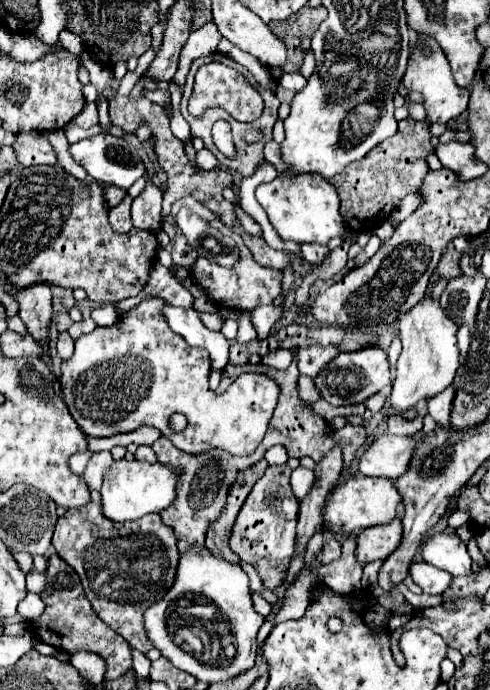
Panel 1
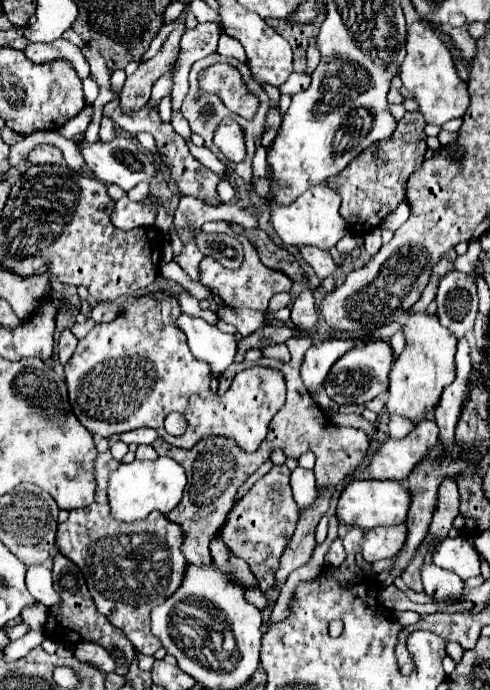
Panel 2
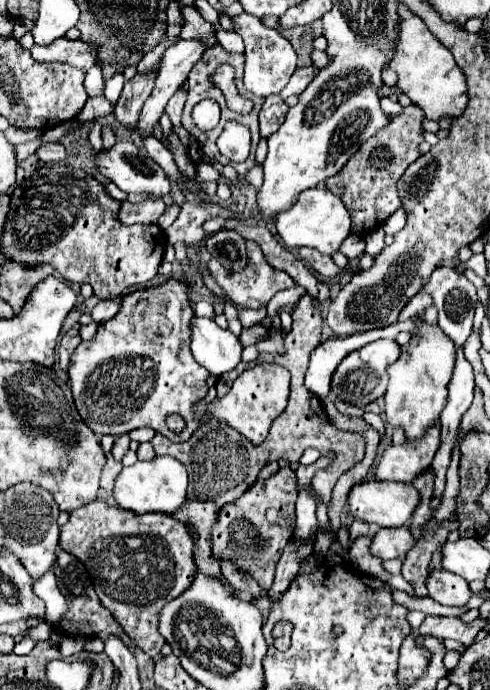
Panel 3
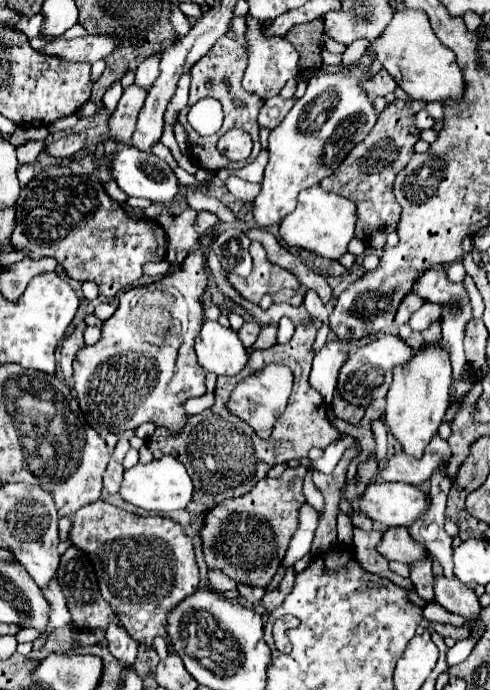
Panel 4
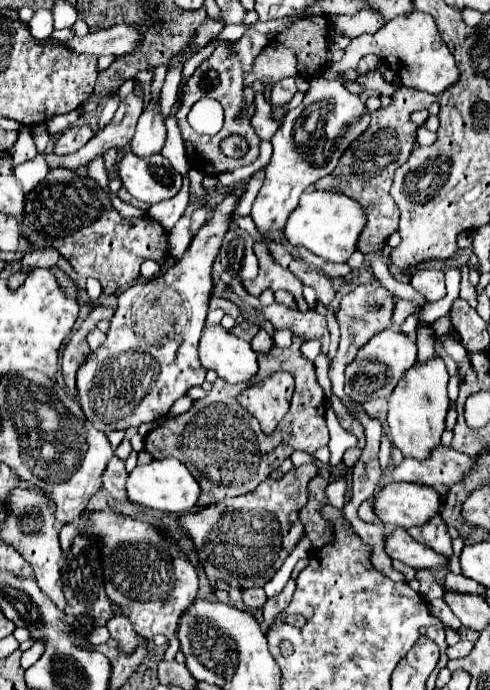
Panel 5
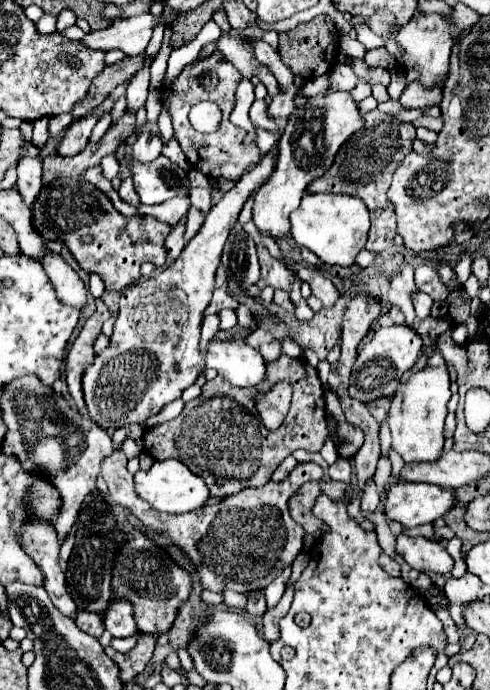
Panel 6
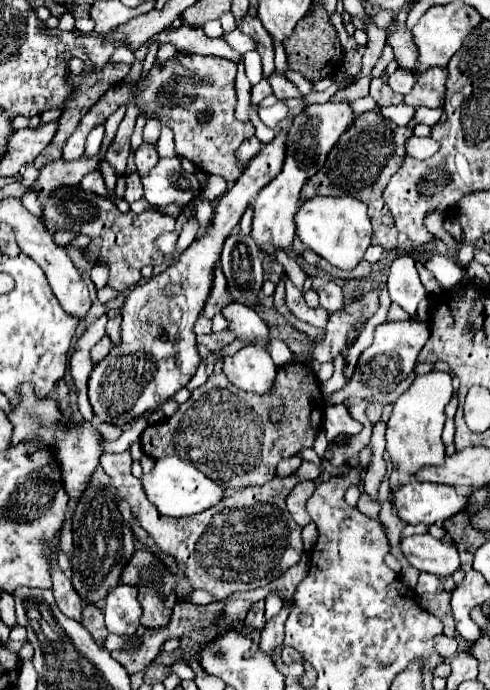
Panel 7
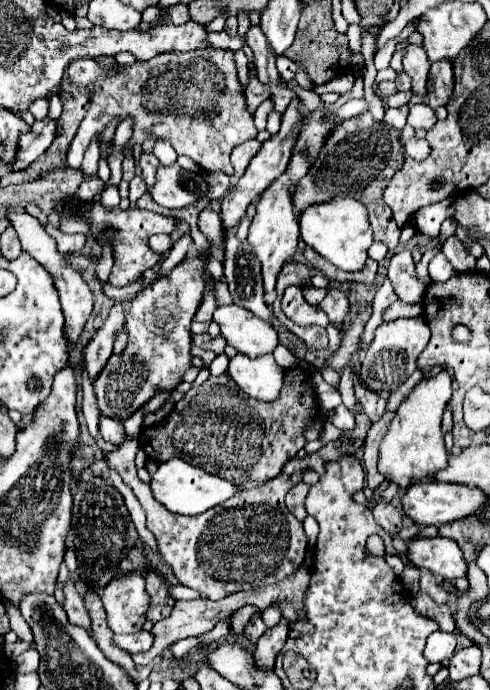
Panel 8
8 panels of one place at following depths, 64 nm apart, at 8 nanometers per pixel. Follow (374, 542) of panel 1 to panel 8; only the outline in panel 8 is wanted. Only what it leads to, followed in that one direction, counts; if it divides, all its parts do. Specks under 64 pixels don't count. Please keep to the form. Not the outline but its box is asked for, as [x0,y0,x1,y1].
[408,538,468,582]

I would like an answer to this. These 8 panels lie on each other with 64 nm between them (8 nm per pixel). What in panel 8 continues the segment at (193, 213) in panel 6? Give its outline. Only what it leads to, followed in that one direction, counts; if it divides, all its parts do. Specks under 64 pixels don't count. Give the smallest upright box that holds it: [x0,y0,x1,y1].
[160,234,191,274]

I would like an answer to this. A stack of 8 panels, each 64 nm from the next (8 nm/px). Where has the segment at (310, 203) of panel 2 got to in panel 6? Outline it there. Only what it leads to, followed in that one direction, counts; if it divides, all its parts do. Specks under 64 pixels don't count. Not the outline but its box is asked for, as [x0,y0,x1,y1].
[290,194,370,268]

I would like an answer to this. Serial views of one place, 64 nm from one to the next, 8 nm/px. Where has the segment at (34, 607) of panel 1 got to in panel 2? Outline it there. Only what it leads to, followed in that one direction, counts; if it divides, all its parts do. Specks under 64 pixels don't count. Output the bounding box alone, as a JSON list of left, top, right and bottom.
[22,604,48,630]

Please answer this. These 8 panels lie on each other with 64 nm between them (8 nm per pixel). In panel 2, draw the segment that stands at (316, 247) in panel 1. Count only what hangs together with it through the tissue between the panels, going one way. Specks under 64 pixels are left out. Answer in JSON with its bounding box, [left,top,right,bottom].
[300,246,338,280]

